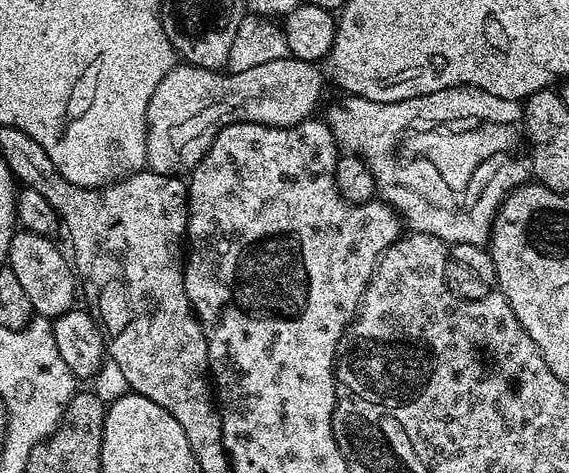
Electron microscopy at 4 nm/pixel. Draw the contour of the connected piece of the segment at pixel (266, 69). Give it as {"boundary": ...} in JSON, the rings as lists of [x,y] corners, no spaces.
{"boundary":[[[270,57],[265,65],[253,65],[253,69],[245,69],[244,71],[233,71],[224,73],[219,69],[209,67],[197,67],[194,65],[175,65],[172,66],[169,73],[165,73],[165,77],[161,77],[161,81],[157,85],[157,89],[153,89],[153,95],[149,97],[149,109],[147,110],[147,162],[146,166],[150,170],[155,171],[159,175],[182,176],[184,173],[190,172],[205,157],[205,153],[211,147],[212,141],[217,137],[217,133],[221,129],[225,129],[234,123],[260,123],[261,125],[269,125],[270,127],[292,127],[303,122],[304,119],[312,118],[316,114],[315,106],[319,103],[319,93],[323,89],[323,75],[320,69],[314,63],[307,63],[304,59],[294,57],[286,57],[287,59],[277,59],[278,57]]]}

